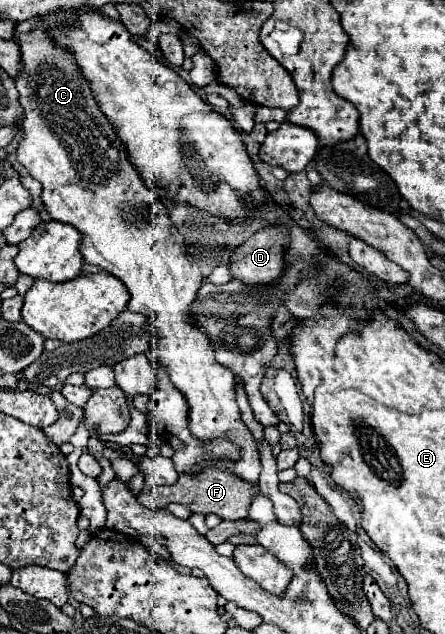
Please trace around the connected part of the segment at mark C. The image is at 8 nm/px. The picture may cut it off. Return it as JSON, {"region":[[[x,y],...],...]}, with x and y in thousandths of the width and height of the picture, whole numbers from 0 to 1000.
{"region":[[[81,28],[45,35],[36,41],[36,63],[49,79],[54,104],[49,120],[36,123],[45,164],[54,170],[54,189],[45,192],[54,221],[40,233],[40,252],[94,290],[94,319],[117,347],[157,353],[184,369],[180,397],[189,410],[198,416],[220,416],[229,426],[279,445],[292,461],[292,492],[342,498],[346,514],[360,521],[360,536],[351,536],[346,546],[360,571],[378,580],[387,606],[418,625],[427,637],[427,681],[449,694],[476,694],[494,685],[512,688],[512,694],[530,697],[544,707],[544,722],[526,732],[499,729],[499,738],[548,757],[580,760],[589,735],[575,713],[575,694],[539,662],[539,647],[526,621],[526,590],[481,568],[481,552],[467,530],[449,517],[440,517],[422,498],[422,486],[440,473],[440,461],[454,448],[449,420],[422,401],[409,369],[396,363],[396,356],[387,356],[364,315],[346,309],[346,303],[328,293],[328,287],[315,284],[310,271],[288,256],[274,224],[265,221],[238,183],[216,167],[207,142],[198,139],[198,129],[184,126],[184,117],[162,98],[162,88],[153,82],[139,82],[144,76],[121,73],[99,44],[81,41],[76,35]]]}

